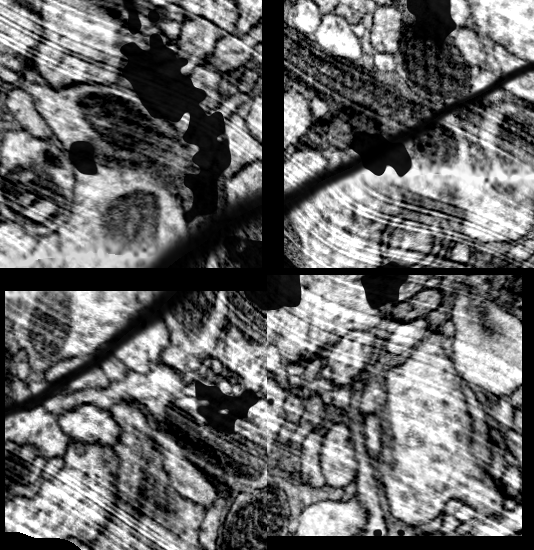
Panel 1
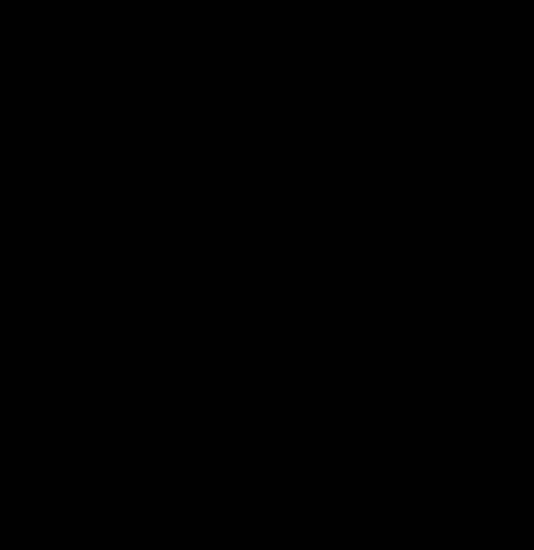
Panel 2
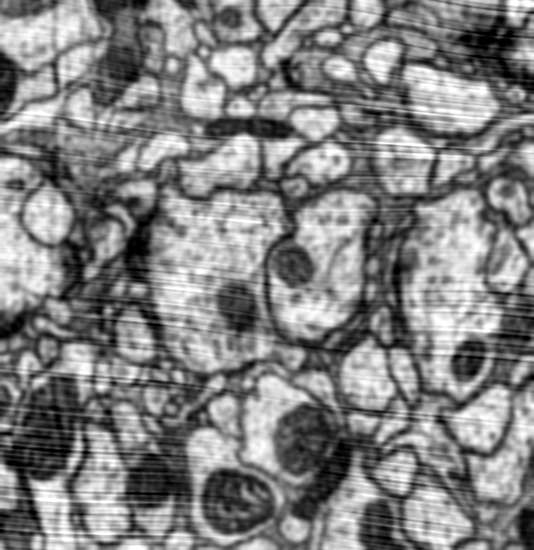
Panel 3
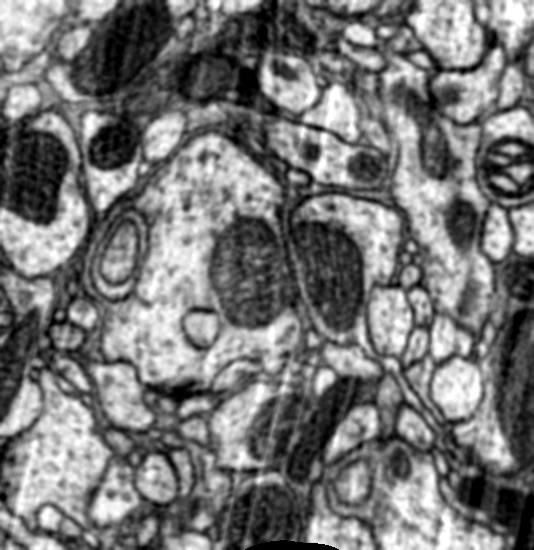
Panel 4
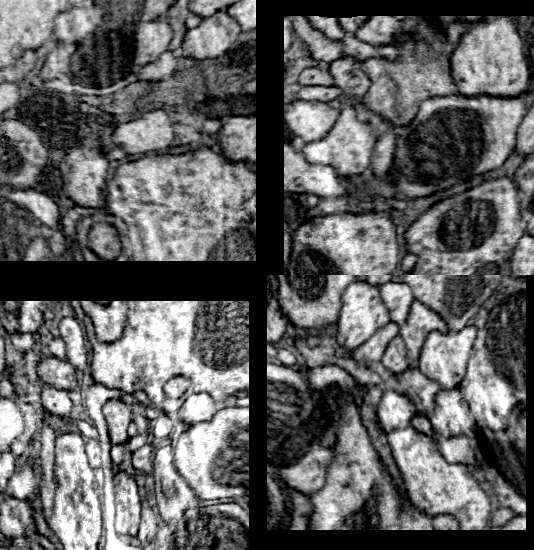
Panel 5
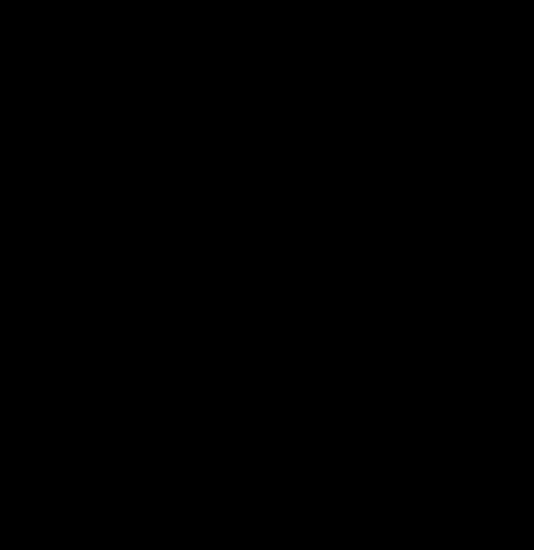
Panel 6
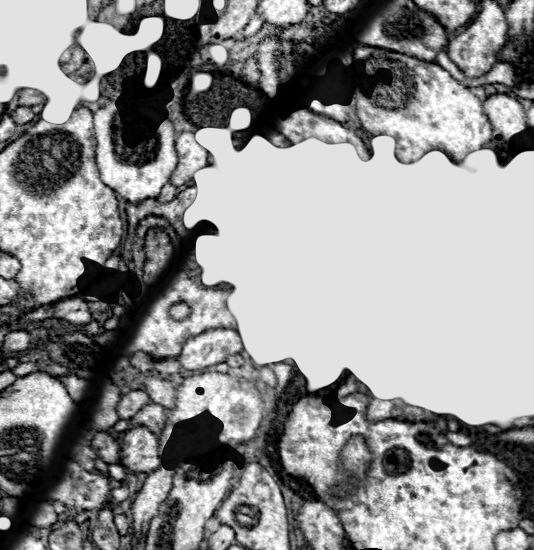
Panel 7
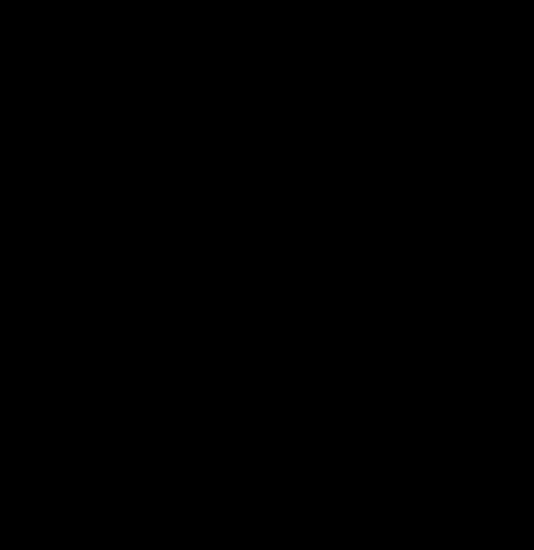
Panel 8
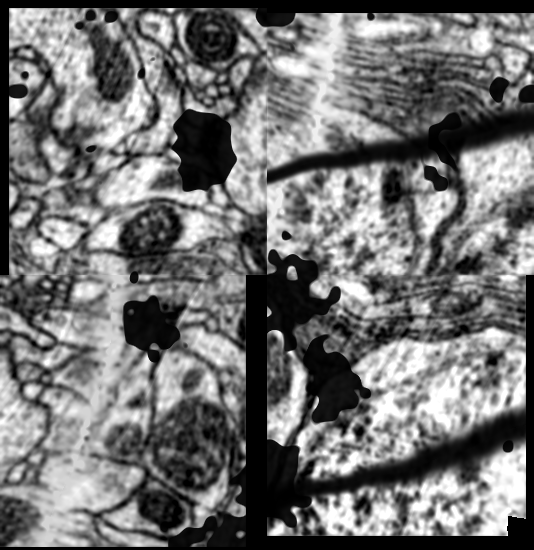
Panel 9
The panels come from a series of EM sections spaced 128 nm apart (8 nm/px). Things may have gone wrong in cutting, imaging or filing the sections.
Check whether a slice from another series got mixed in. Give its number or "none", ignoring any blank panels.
9

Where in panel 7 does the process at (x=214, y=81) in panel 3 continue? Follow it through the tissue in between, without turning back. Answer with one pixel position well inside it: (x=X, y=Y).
(x=286, y=5)

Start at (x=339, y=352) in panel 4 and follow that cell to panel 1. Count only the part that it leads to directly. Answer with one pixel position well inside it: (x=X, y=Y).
(x=153, y=391)

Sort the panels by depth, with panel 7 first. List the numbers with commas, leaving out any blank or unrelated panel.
7, 4, 1, 5, 3

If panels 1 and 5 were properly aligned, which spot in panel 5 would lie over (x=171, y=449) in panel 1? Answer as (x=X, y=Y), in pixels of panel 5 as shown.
(x=341, y=415)

